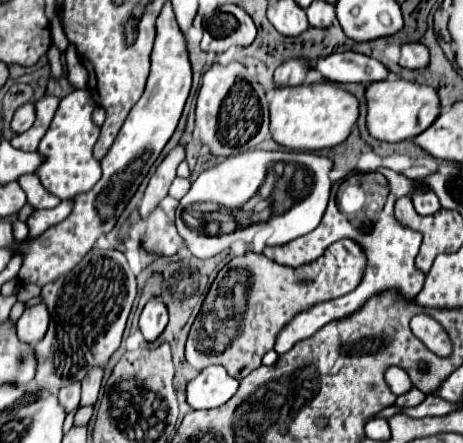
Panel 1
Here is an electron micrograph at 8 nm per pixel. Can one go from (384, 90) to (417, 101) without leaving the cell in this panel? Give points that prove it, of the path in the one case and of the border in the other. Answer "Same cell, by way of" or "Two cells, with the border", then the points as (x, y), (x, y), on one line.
Same cell, by way of (388, 98)

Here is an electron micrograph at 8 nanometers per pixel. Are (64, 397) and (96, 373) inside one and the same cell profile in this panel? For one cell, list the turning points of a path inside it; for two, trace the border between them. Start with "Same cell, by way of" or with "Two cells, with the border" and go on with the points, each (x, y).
Two cells, with the border (80, 405), (80, 398), (82, 393), (81, 381)

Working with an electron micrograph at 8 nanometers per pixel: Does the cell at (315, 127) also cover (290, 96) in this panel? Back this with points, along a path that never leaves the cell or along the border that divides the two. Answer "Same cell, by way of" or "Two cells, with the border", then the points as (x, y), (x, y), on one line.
Same cell, by way of (301, 111)

